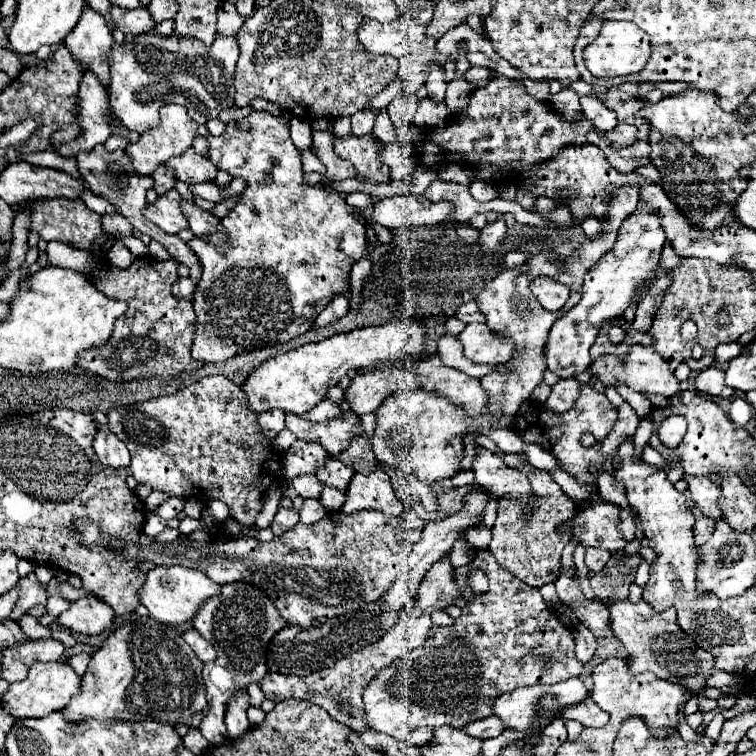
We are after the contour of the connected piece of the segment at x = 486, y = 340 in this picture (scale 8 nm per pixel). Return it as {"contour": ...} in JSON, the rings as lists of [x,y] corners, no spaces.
{"contour":[[[468,324],[458,338],[464,346],[464,356],[476,364],[504,364],[514,354],[514,342],[498,338],[486,324]]]}

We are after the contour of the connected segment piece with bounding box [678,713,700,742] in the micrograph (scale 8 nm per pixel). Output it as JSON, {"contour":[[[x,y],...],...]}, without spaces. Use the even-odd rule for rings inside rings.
{"contour":[[[682,713],[680,714],[680,718],[678,718],[679,734],[682,739],[686,742],[697,741],[700,736],[697,735],[696,731],[694,732],[694,730],[687,724],[685,717],[685,714]]]}

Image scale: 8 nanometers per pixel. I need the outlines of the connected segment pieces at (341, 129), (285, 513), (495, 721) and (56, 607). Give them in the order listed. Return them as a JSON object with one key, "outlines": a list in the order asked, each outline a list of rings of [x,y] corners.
{"outlines":[[[[338,118],[338,120],[334,122],[334,130],[332,130],[332,134],[338,136],[338,138],[346,138],[346,136],[350,136],[350,118]]],[[[278,508],[278,512],[276,512],[276,516],[274,516],[274,522],[272,522],[272,532],[274,532],[274,536],[280,536],[280,534],[284,534],[286,530],[290,530],[294,524],[298,524],[300,522],[300,516],[298,516],[298,512],[294,510],[294,508],[290,508],[290,510],[286,510],[286,508]]],[[[484,718],[484,720],[478,720],[478,722],[470,722],[470,726],[464,726],[462,728],[466,734],[470,734],[472,738],[482,738],[482,740],[488,740],[488,738],[496,738],[500,736],[506,726],[502,726],[502,720],[500,718]]],[[[52,594],[50,598],[48,598],[48,614],[54,614],[54,616],[60,616],[68,606],[70,606],[70,600],[66,600],[64,596],[60,596],[60,594]]]]}

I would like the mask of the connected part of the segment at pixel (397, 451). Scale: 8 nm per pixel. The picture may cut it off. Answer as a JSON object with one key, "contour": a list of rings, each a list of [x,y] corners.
{"contour":[[[398,390],[382,402],[376,410],[376,418],[378,422],[370,442],[378,462],[395,465],[424,484],[434,484],[458,474],[458,464],[464,458],[462,440],[466,434],[466,414],[462,406],[454,406],[446,396],[436,392]]]}

